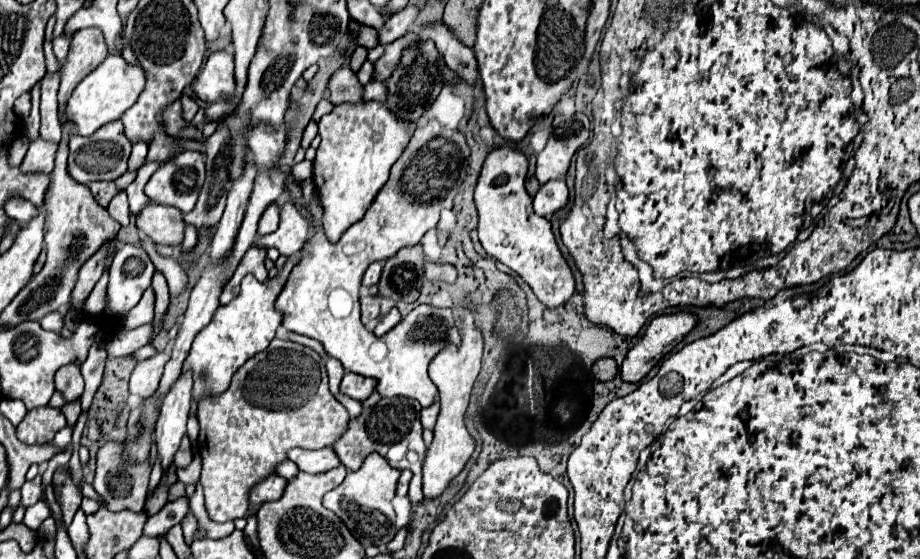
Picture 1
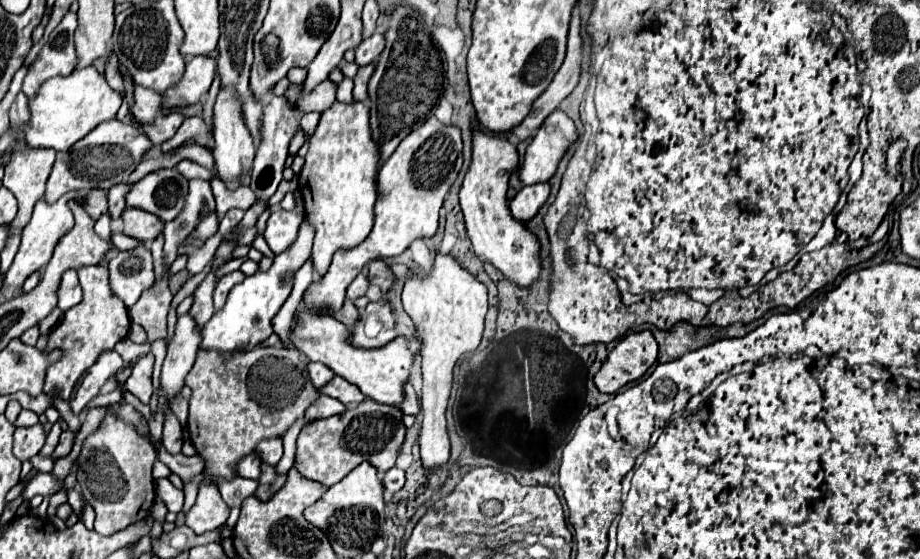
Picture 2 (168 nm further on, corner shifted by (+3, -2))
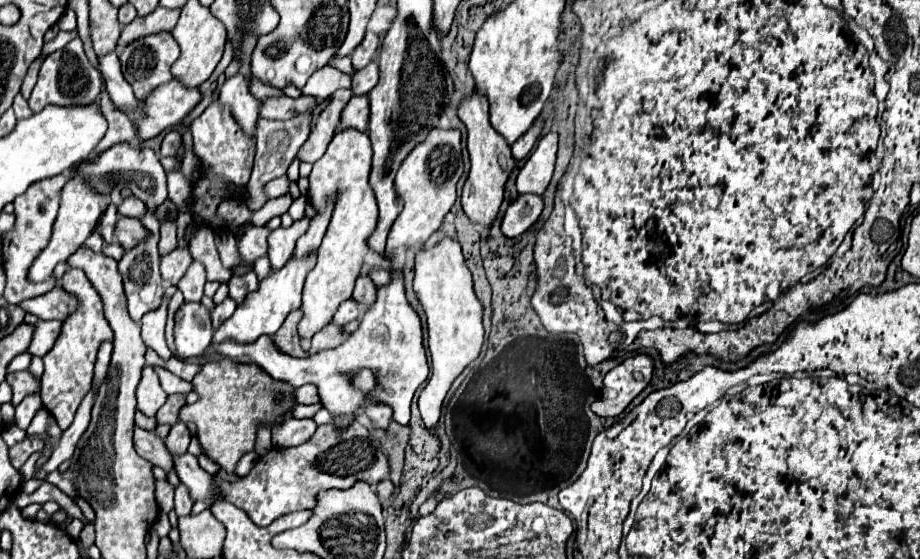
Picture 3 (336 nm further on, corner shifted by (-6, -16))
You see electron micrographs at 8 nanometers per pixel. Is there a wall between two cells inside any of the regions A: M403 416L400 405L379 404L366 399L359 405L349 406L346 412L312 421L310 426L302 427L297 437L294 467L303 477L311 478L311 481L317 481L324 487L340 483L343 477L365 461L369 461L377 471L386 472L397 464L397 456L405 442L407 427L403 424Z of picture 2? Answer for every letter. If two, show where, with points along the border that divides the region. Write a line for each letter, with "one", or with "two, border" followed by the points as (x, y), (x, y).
A: one

